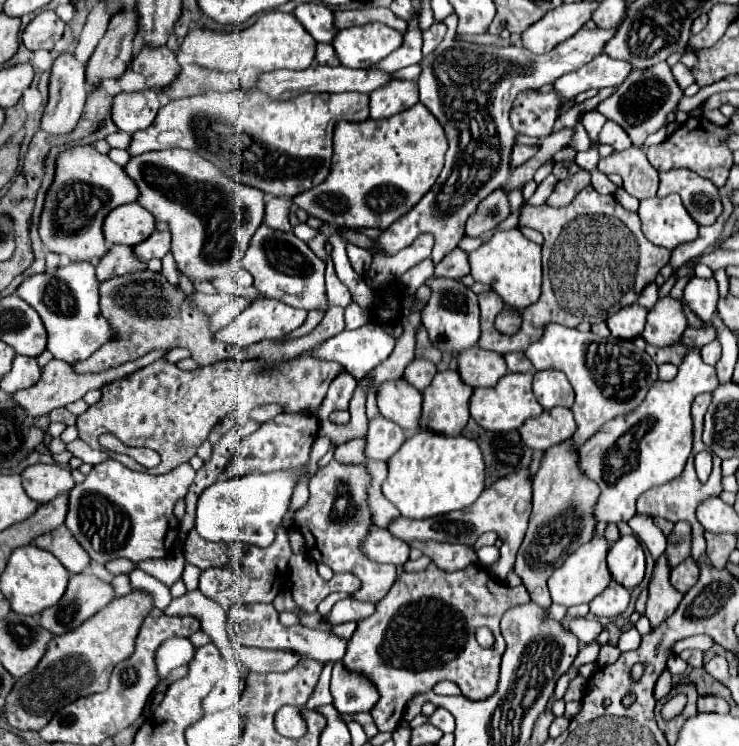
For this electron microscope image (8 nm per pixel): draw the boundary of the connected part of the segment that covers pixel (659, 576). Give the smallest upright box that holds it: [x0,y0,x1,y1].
[644,556,682,628]

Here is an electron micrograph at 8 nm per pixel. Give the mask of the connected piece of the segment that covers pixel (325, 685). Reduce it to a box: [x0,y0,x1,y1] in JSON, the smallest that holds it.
[306,668,332,708]

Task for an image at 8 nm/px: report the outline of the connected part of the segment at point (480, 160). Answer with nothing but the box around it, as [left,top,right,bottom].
[374,14,616,264]

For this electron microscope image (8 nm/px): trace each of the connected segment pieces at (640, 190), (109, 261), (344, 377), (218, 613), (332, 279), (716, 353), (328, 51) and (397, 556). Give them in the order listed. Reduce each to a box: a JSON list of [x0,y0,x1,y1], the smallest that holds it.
[[598,148,658,200],[96,246,146,282],[314,372,356,420],[164,590,234,660],[326,260,352,306],[700,340,720,366],[316,44,340,66],[364,528,410,564]]

